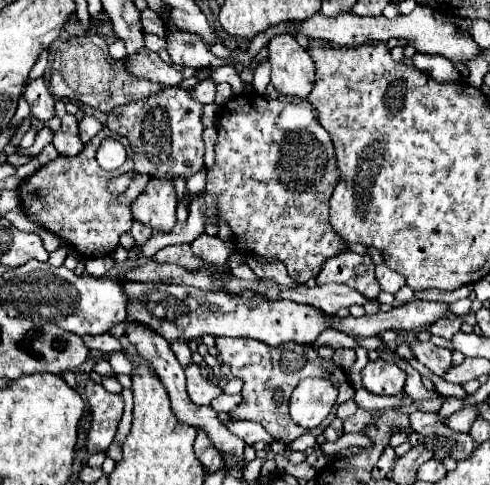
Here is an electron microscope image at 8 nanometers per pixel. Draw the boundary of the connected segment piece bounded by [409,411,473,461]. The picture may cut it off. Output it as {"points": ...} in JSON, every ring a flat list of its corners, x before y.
{"points":[[411,413,409,427,425,437,425,447,435,451,435,459,449,455,455,461,461,461,467,459,473,451,473,439,467,433,449,431,445,419,441,419,439,413]]}

